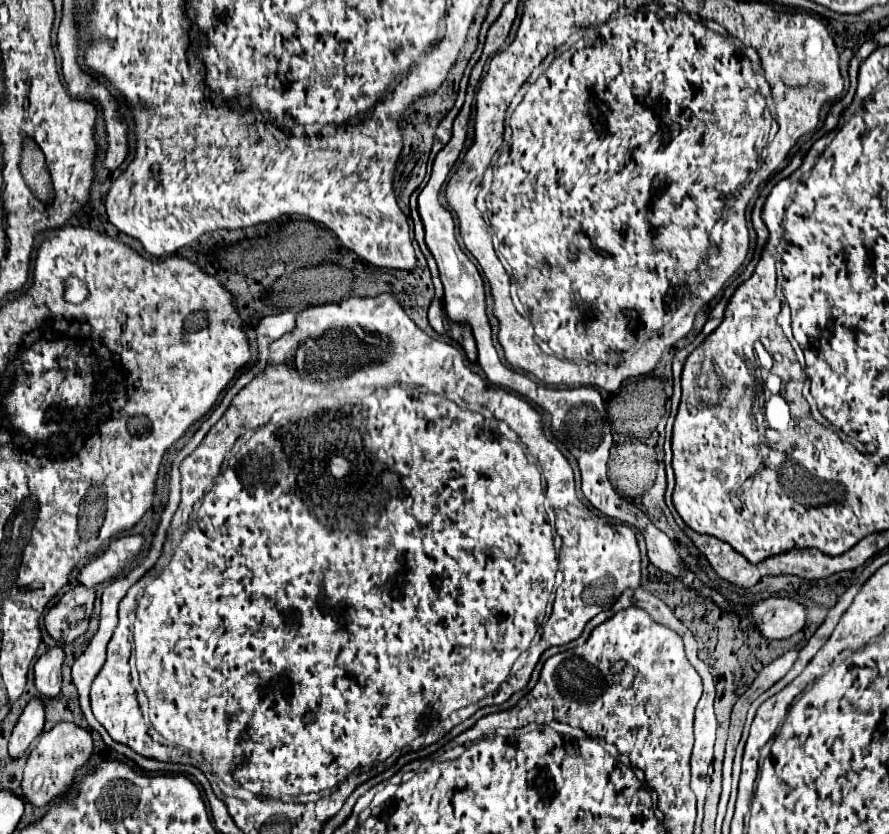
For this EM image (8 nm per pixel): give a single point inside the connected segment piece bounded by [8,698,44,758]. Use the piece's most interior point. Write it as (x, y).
(30, 724)

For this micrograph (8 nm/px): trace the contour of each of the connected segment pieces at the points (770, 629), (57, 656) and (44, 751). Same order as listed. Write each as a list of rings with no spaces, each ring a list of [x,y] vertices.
[[[770,596],[770,598],[764,598],[760,602],[754,604],[754,610],[752,612],[746,612],[746,614],[754,614],[756,616],[756,626],[760,628],[760,632],[766,636],[766,638],[772,638],[772,640],[780,640],[780,638],[790,638],[792,634],[800,632],[806,622],[808,622],[808,610],[804,604],[792,600],[792,598],[782,598],[782,596]]]
[[[54,646],[46,654],[42,654],[34,664],[34,682],[42,698],[54,698],[60,694],[62,662],[64,662],[64,650],[62,646]]]
[[[60,722],[50,732],[44,732],[36,748],[30,752],[24,768],[24,780],[22,780],[24,798],[30,800],[34,806],[44,806],[56,800],[62,792],[66,792],[72,786],[76,772],[88,762],[92,748],[94,744],[90,732],[78,728],[76,724]]]

